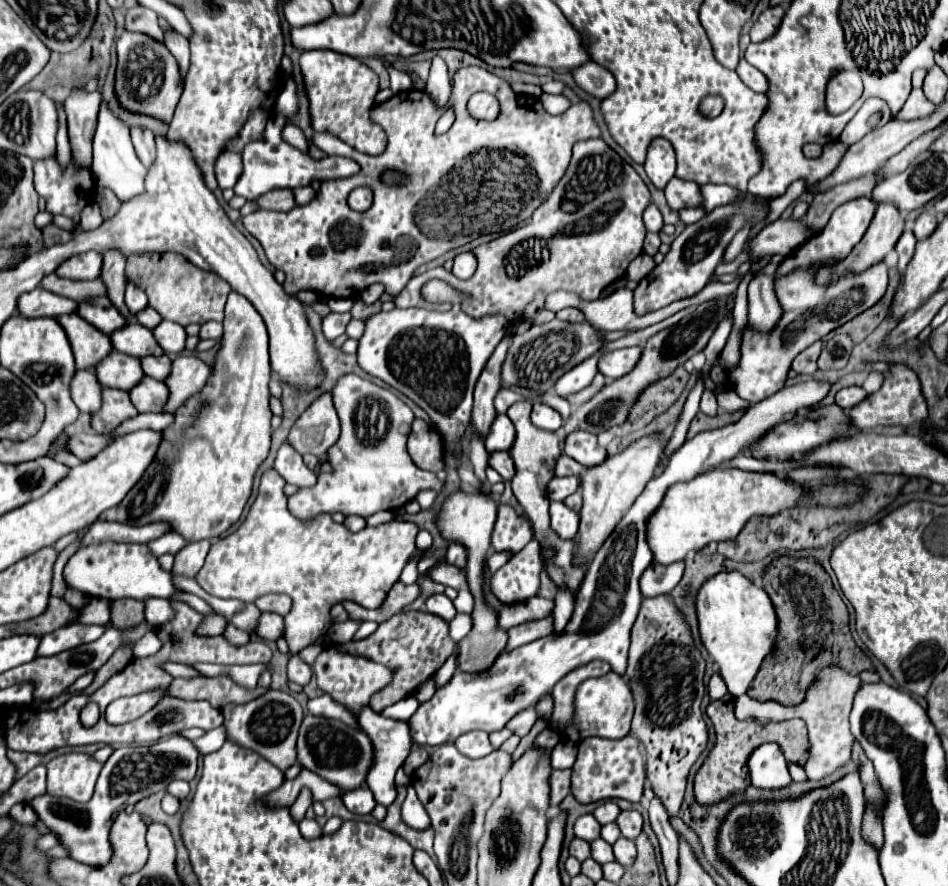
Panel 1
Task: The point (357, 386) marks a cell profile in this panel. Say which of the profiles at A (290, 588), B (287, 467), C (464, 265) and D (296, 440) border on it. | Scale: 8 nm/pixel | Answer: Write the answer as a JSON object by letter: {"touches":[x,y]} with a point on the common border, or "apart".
{"A":{"touches":[299,519]},"B":{"touches":[311,485]},"C":"apart","D":{"touches":[339,422]}}

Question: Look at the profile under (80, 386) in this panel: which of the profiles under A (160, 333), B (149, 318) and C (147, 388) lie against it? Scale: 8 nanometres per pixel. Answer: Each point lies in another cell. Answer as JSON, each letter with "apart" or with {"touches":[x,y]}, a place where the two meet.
{"A":"apart","B":"apart","C":"apart"}

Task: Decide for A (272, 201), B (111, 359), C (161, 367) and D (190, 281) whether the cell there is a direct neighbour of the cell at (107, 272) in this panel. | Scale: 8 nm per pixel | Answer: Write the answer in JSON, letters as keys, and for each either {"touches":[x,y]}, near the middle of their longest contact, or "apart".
{"A":"apart","B":"apart","C":"apart","D":{"touches":[124,270]}}

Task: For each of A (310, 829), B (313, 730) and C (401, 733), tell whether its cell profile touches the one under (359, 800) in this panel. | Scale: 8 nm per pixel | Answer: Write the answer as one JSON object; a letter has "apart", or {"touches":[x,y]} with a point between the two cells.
{"A":"apart","B":{"touches":[354,788]},"C":{"touches":[372,793]}}

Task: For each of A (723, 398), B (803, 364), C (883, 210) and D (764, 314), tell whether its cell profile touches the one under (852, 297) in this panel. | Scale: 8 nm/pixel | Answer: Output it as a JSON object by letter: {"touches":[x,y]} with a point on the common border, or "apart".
{"A":{"touches":[739,395]},"B":{"touches":[802,351]},"C":{"touches":[841,271]},"D":{"touches":[779,308]}}

